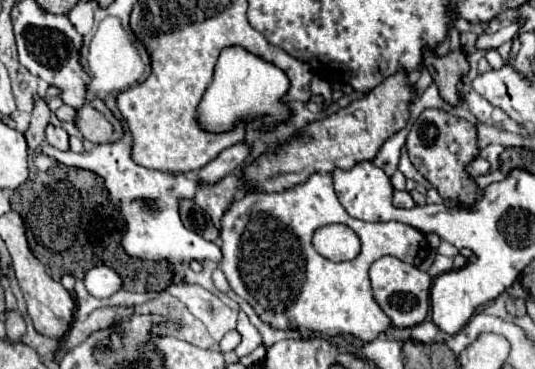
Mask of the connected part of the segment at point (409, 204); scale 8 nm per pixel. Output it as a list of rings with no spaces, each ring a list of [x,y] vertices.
[[[394,190],[394,206],[396,208],[414,208],[414,200],[412,200],[412,196],[404,190],[404,192],[400,192],[400,190]]]

